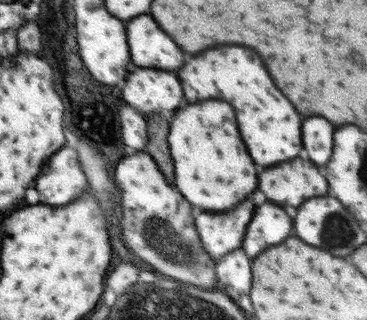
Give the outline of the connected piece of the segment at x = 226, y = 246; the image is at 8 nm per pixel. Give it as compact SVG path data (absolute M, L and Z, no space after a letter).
M249 195L247 201L241 201L235 209L223 213L201 213L196 217L196 227L206 252L219 261L233 250L243 247L243 237L247 235L247 225L253 217L255 201Z

